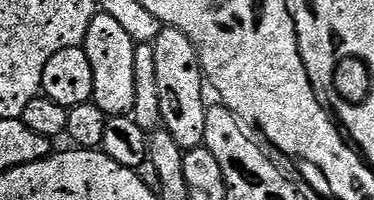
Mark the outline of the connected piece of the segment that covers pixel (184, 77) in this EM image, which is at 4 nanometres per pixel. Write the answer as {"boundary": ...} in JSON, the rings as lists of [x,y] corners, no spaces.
{"boundary":[[[164,27],[151,44],[154,47],[154,64],[158,74],[158,99],[163,128],[174,135],[174,143],[186,151],[203,146],[208,114],[206,104],[204,105],[206,78],[194,43],[190,43],[182,31]]]}

